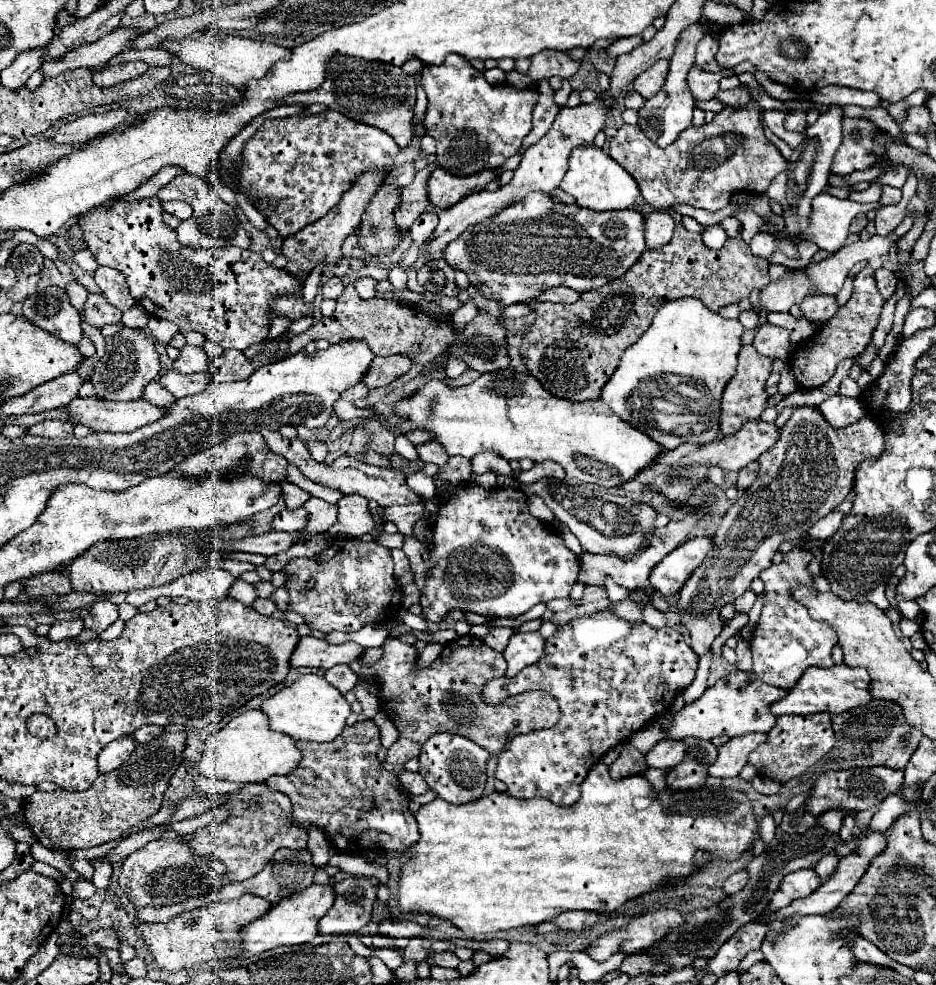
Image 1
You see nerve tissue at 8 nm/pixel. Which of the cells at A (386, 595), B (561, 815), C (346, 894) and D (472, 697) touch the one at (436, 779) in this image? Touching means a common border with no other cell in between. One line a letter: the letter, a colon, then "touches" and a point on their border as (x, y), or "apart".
A: apart
B: touches (458, 803)
C: apart
D: touches (457, 735)

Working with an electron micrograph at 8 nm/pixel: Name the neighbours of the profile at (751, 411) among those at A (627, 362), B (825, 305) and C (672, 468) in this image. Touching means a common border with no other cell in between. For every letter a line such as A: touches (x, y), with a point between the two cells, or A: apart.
A: touches (723, 390)
B: apart
C: touches (740, 427)

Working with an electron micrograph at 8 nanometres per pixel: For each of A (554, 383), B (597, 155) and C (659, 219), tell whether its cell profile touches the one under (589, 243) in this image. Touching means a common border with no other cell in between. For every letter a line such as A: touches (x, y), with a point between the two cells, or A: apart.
A: touches (616, 279)
B: touches (603, 210)
C: touches (644, 232)

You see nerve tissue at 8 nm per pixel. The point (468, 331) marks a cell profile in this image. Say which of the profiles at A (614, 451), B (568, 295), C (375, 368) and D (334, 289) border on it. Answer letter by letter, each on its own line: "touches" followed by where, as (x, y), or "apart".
A: touches (495, 371)
B: apart
C: touches (397, 354)
D: touches (342, 291)

